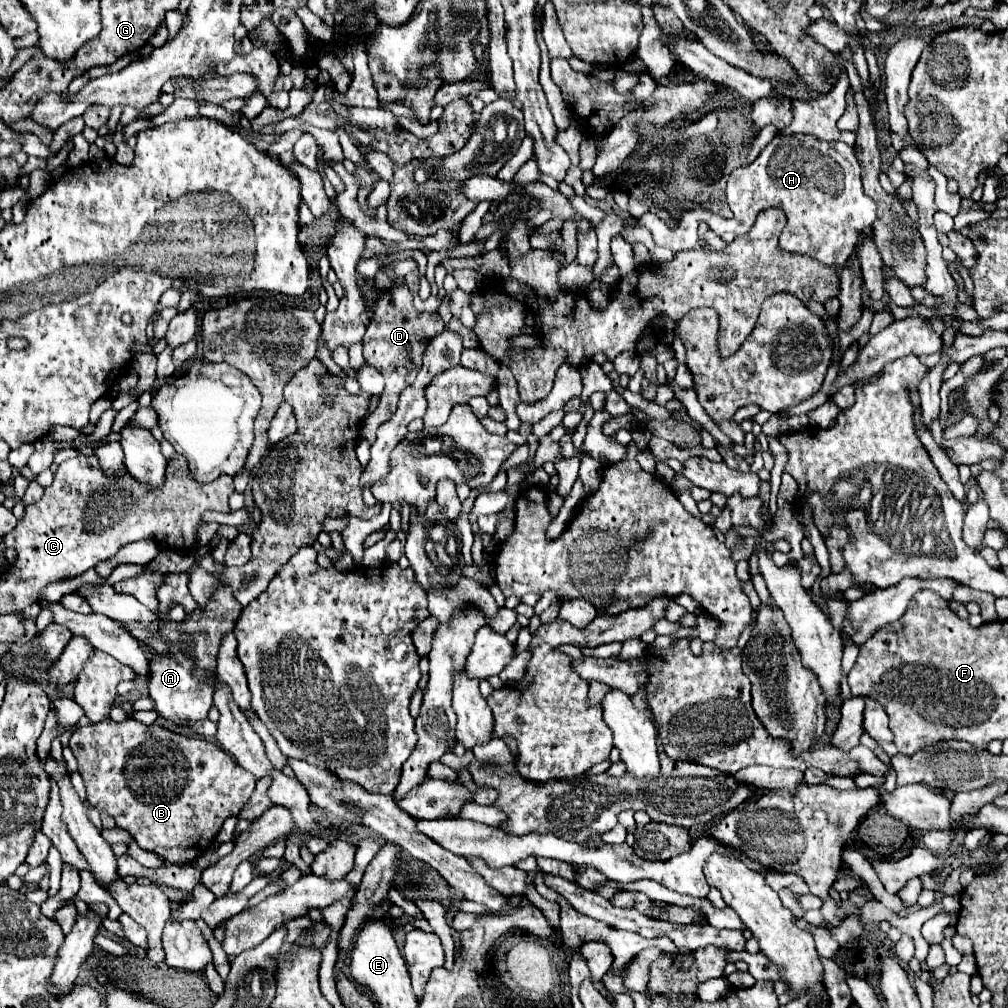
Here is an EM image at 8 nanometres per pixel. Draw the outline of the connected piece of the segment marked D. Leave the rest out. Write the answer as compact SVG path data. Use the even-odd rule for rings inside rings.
M418 272L406 276L406 282L394 282L394 286L388 288L386 292L382 292L382 296L376 302L376 308L370 318L370 324L366 326L366 336L364 336L362 344L364 344L366 364L380 370L380 374L386 378L386 386L384 386L384 392L380 394L378 408L364 420L362 436L370 444L376 438L376 428L382 422L386 422L386 418L390 418L390 414L394 414L400 392L406 386L410 386L410 382L414 382L414 378L418 374L418 366L422 364L422 354L424 354L424 346L420 344L420 340L424 336L434 338L434 334L440 334L444 330L444 320L440 314L436 314L438 304L440 304L440 300L436 296L430 296L426 300L422 300L418 296ZM412 296L414 296L414 306L422 312L418 312L412 306ZM426 312L434 312L434 314L426 314Z

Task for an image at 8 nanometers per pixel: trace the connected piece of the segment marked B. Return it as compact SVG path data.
M132 718L126 722L106 720L88 724L72 734L70 748L78 760L78 772L86 784L88 802L108 812L116 820L116 826L134 836L140 848L172 864L186 864L202 856L214 842L224 820L236 816L244 808L256 786L254 774L242 770L242 766L216 744L166 730L158 724L146 726Z

